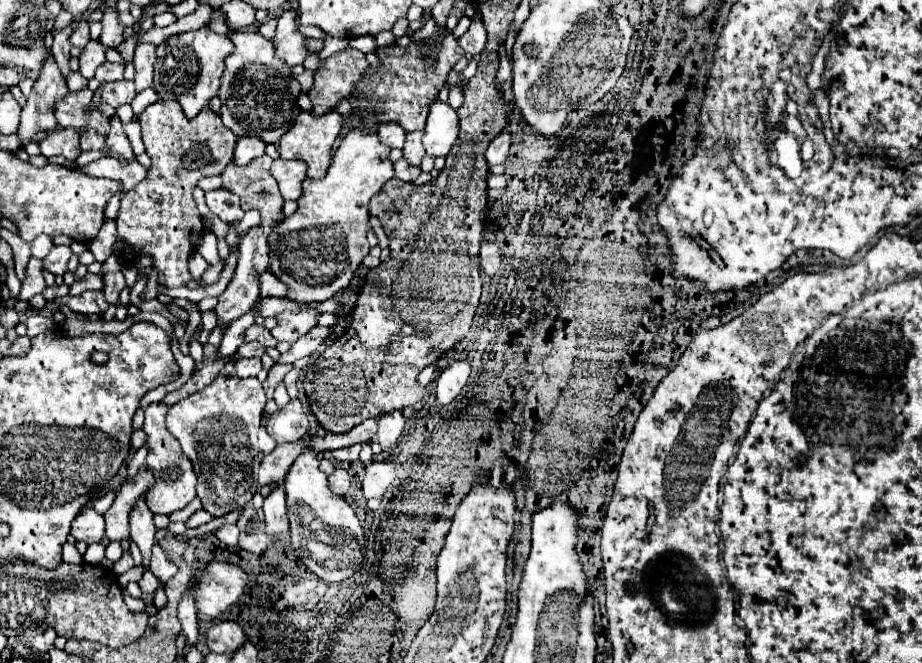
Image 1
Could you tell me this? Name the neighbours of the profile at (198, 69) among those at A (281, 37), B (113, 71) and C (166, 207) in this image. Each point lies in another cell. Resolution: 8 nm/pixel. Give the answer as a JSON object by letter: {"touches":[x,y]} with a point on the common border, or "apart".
{"A":"apart","B":"apart","C":{"touches":[181,108]}}

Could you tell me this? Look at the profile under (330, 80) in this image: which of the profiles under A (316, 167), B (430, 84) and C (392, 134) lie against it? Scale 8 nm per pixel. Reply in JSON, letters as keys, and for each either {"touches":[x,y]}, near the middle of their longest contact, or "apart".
{"A":{"touches":[321,114]},"B":{"touches":[358,83]},"C":"apart"}

